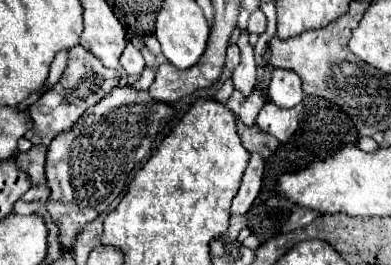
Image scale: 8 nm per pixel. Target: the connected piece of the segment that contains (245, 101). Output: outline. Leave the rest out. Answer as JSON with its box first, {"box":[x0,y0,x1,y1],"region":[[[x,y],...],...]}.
{"box":[226,87,268,125],"region":[[[254,87],[252,97],[240,97],[240,93],[232,93],[232,97],[228,99],[226,107],[238,115],[246,125],[254,125],[254,119],[258,115],[258,111],[262,109],[262,105],[268,101],[268,93],[260,87]]]}

